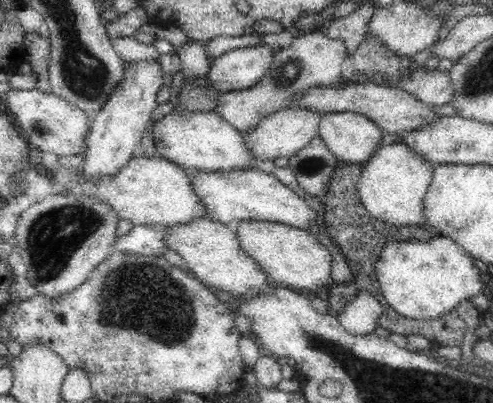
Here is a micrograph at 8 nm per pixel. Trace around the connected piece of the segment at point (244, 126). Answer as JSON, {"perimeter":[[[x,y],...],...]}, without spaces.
{"perimeter":[[[315,28],[311,34],[306,34],[296,38],[288,47],[282,48],[273,58],[270,69],[262,76],[262,79],[252,87],[231,91],[228,93],[220,93],[218,98],[218,109],[216,112],[222,119],[226,120],[238,133],[242,136],[250,135],[258,123],[262,123],[262,119],[278,113],[278,111],[286,111],[295,107],[292,103],[296,103],[306,91],[316,89],[316,87],[334,87],[338,84],[339,77],[342,76],[343,65],[348,61],[348,53],[341,41],[332,41],[324,34],[318,32]]]}

